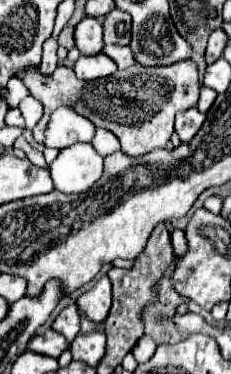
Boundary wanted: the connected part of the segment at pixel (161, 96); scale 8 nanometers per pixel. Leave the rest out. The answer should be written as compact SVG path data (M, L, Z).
M182 60L172 66L146 68L134 64L126 70L118 70L110 78L84 82L78 80L74 70L58 64L58 68L44 76L40 68L24 68L20 80L30 90L34 98L44 104L44 118L34 128L37 143L44 140L44 128L48 126L50 116L60 106L84 106L90 112L102 112L102 128L112 130L120 144L122 152L128 156L142 156L154 148L166 148L170 136L174 134L174 116L178 110L196 106L200 92L198 66L194 60Z

